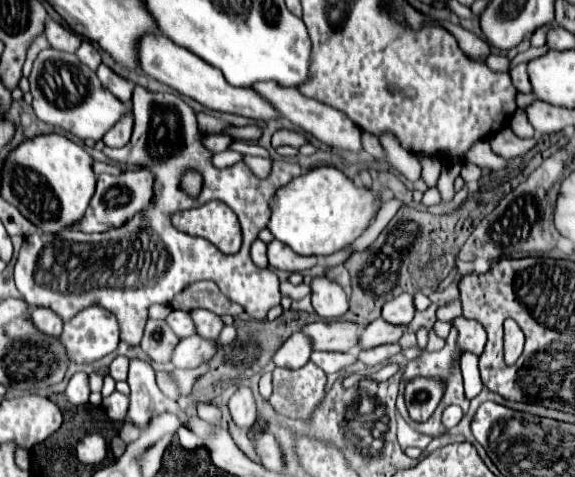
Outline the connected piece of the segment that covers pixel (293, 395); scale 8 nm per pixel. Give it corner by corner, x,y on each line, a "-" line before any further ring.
307,363
301,369
275,369
273,371
273,395
269,403
279,415
307,417
325,395
325,373

